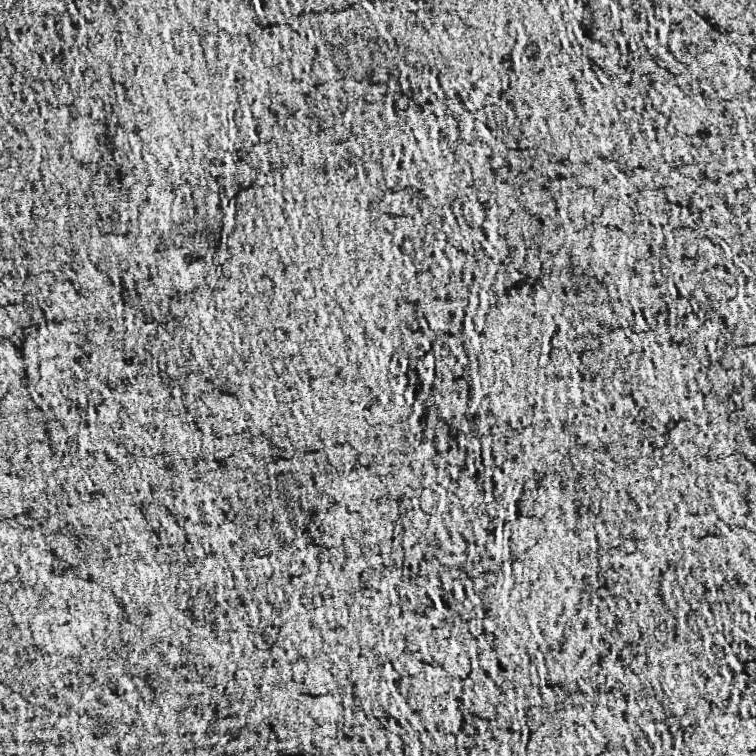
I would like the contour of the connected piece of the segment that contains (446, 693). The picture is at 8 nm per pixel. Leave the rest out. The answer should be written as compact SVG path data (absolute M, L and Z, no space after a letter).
M420 663L420 665L416 665L416 671L410 677L400 679L394 685L394 691L390 695L386 711L402 727L406 727L408 731L412 731L416 735L432 733L432 731L438 731L438 733L444 733L444 735L454 735L462 727L464 707L456 697L456 683L452 679L444 677L432 665Z

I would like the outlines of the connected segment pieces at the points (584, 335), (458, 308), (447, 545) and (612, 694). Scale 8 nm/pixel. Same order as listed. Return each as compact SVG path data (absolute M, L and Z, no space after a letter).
M564 307L560 317L556 319L556 333L550 341L550 365L554 369L554 375L564 385L568 397L576 405L584 405L590 409L600 409L608 417L622 415L630 411L634 405L630 385L622 373L624 369L624 357L632 351L642 351L654 341L654 331L642 331L634 333L628 327L602 327L588 317L580 315L578 311Z
M424 297L424 301L416 303L416 309L432 331L440 331L440 333L456 337L460 333L460 323L464 319L467 304L468 299L450 301L450 299Z
M442 531L442 533L438 533L438 539L440 539L440 545L450 553L468 551L468 541L462 535L450 535L448 531Z
M608 691L608 693L600 695L598 705L610 709L610 711L616 713L616 715L624 715L624 713L626 713L626 703L624 703L624 699L620 697L618 691Z

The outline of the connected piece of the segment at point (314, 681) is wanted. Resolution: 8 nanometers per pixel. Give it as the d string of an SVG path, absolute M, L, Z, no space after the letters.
M316 665L310 669L310 673L304 679L304 693L306 695L328 695L336 689L336 681L328 669L322 665Z

